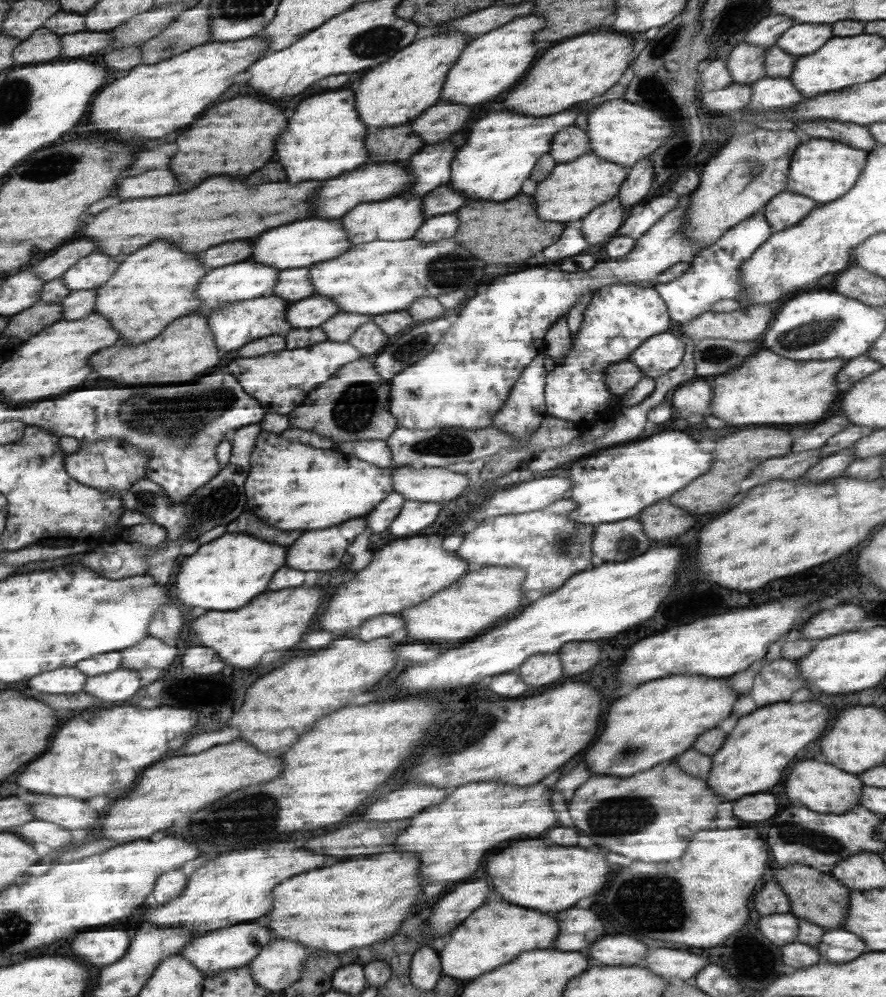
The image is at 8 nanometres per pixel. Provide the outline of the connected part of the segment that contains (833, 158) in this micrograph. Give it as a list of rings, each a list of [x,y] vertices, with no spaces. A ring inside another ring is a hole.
[[[812,138],[798,146],[798,152],[794,152],[794,158],[790,162],[790,192],[802,192],[802,196],[809,196],[820,205],[828,204],[842,198],[858,180],[864,164],[866,164],[864,150],[850,148],[846,144],[832,140],[818,140]]]

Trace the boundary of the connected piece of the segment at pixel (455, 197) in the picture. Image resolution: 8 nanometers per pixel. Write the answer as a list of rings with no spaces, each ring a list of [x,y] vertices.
[[[450,184],[438,186],[432,192],[428,192],[422,197],[422,208],[424,208],[424,218],[432,218],[441,214],[456,213],[464,206],[468,199],[466,194],[454,190]]]

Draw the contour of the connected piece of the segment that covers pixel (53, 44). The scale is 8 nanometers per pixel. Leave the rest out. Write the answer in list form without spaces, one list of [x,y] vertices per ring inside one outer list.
[[[42,27],[33,32],[14,50],[14,60],[18,65],[50,62],[61,55],[61,38],[50,29]]]

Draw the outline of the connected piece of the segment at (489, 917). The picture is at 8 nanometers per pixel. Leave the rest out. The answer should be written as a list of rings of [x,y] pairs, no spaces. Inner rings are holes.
[[[490,902],[478,908],[474,916],[468,916],[466,924],[462,924],[458,932],[450,934],[450,940],[439,951],[441,970],[448,977],[472,980],[484,972],[490,972],[510,962],[522,952],[536,950],[536,948],[538,950],[550,948],[556,936],[558,936],[558,924],[554,918],[508,902]]]

